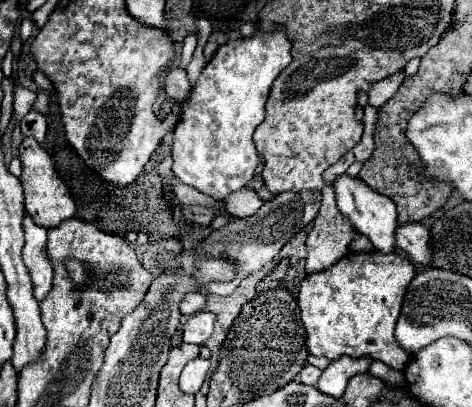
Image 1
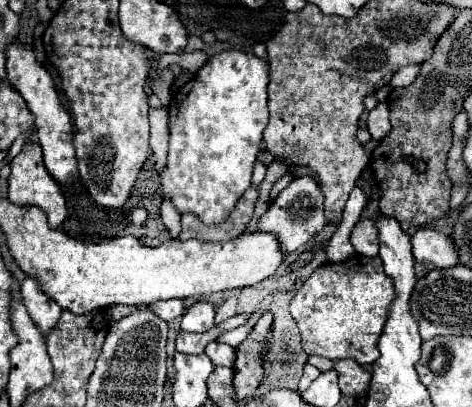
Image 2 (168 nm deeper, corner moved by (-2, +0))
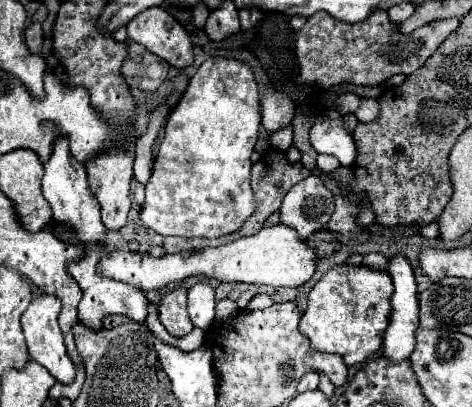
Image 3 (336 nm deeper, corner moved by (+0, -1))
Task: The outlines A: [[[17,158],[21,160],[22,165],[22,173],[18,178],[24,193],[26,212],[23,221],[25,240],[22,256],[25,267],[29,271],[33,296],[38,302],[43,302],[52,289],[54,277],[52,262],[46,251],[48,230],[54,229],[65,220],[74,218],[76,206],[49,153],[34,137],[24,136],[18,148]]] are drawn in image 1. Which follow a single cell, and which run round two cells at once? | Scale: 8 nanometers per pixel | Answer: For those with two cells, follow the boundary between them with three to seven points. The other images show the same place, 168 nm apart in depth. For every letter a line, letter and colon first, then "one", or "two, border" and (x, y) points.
A: two, border (26, 214), (37, 224), (48, 229)

